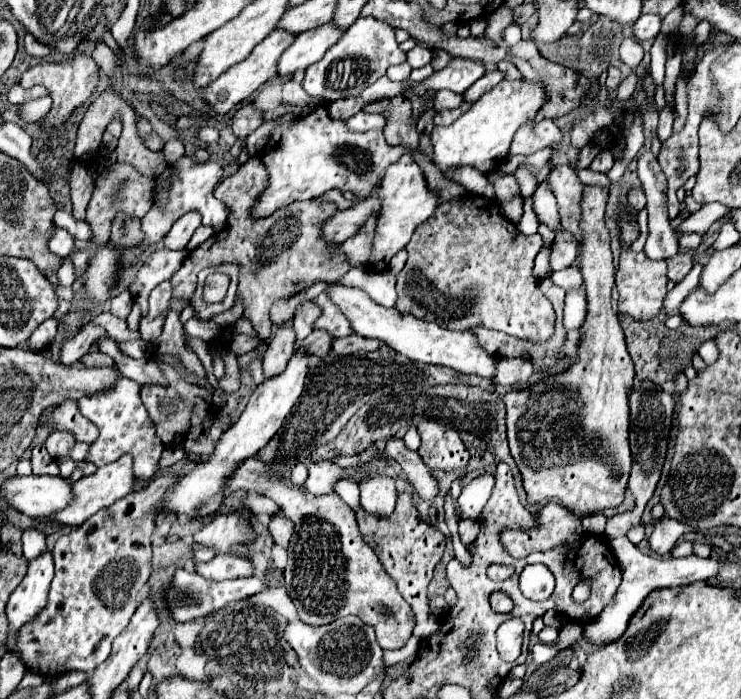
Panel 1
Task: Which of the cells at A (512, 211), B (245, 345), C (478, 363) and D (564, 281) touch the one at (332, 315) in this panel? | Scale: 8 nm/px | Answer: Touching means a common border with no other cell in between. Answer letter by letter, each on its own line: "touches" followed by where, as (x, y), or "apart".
A: apart
B: apart
C: touches (340, 311)
D: apart

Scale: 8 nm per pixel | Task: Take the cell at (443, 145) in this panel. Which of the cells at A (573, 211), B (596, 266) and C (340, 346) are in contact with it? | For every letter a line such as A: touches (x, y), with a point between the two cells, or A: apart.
A: apart
B: apart
C: apart

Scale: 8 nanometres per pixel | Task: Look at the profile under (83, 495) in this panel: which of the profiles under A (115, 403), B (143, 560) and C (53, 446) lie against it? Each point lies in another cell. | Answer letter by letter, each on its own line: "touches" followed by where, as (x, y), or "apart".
A: touches (119, 458)
B: touches (102, 508)
C: apart

